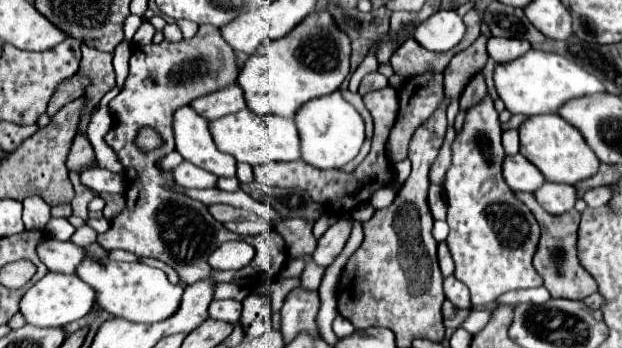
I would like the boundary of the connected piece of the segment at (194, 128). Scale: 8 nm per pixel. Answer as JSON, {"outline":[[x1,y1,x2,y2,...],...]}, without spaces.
{"outline":[[184,105,174,113,172,129,176,151,184,157,184,161,202,167,216,177,236,175,236,159,216,149,208,131,208,121,190,105]]}

